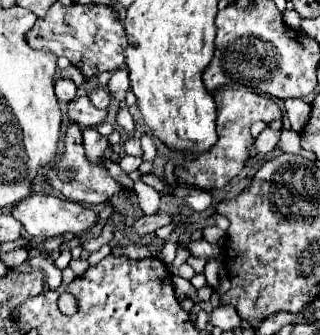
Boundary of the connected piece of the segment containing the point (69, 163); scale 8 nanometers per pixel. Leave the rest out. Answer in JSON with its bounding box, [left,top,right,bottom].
[44,124,126,204]

